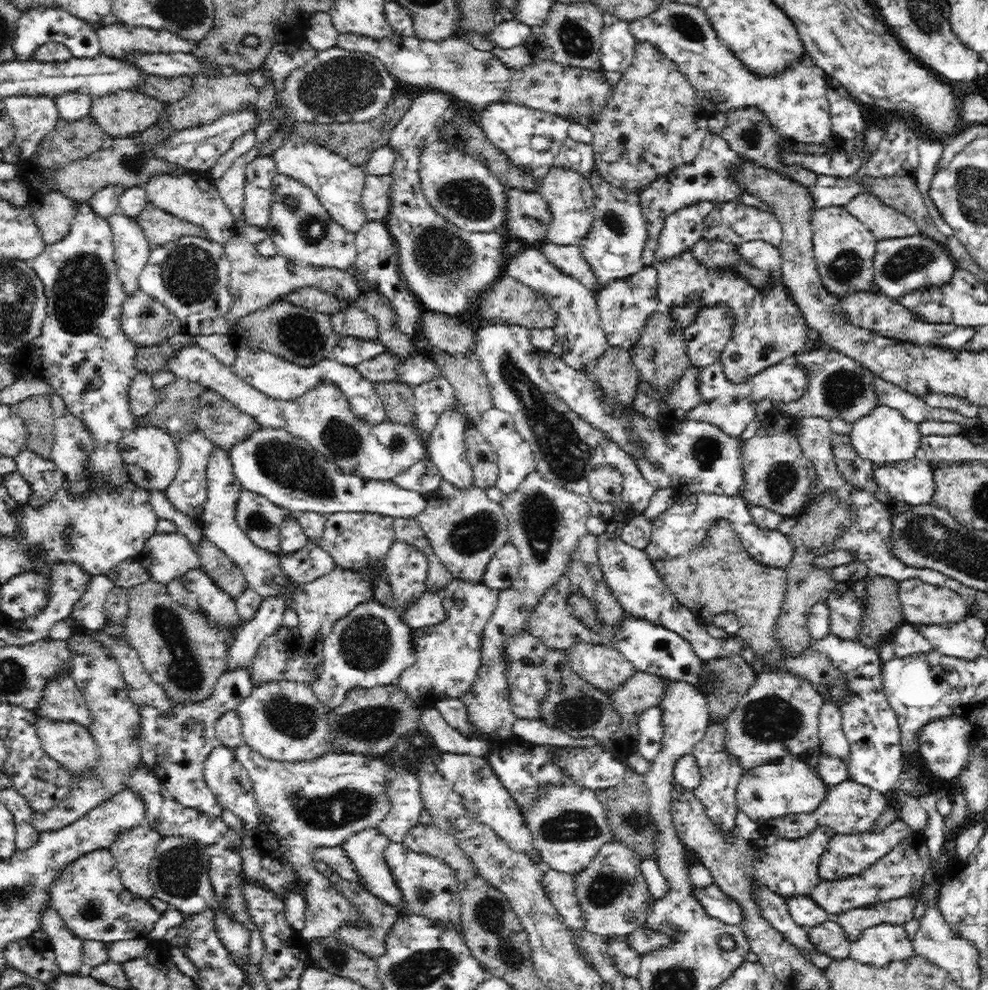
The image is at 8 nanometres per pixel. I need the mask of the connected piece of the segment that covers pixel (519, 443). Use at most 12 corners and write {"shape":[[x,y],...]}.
{"shape":[[494,407],[475,427],[498,455],[496,487],[513,492],[536,471],[510,414]]}

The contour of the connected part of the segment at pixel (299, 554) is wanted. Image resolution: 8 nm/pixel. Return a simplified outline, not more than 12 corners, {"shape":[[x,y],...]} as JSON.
{"shape":[[308,540],[293,553],[278,553],[293,582],[307,583],[332,572],[334,559]]}

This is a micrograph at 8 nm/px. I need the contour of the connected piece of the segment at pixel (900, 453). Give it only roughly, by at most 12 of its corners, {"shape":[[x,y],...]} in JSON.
{"shape":[[878,405],[853,423],[851,445],[880,466],[920,455],[916,423]]}

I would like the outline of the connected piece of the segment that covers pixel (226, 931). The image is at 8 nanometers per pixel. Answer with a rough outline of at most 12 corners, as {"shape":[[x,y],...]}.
{"shape":[[214,909],[219,936],[232,959],[245,973],[242,962],[249,930]]}

